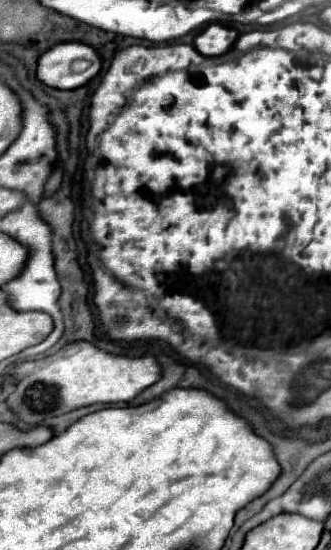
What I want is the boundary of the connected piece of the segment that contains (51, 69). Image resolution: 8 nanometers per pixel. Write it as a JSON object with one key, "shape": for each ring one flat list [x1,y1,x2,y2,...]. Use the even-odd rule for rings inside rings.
{"shape":[[63,42,37,60,37,80,55,90,75,90,85,86,101,70,101,58,97,52,81,42],[75,62,85,62,85,70,73,70]]}

